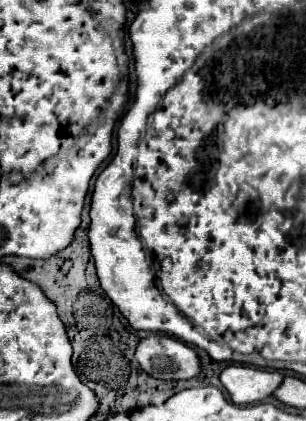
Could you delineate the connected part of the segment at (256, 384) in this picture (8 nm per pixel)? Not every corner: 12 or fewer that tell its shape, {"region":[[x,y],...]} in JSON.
{"region":[[230,365],[220,381],[230,399],[248,405],[270,397],[280,371]]}

